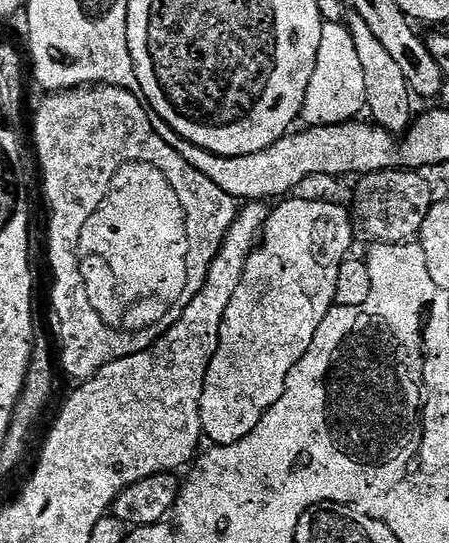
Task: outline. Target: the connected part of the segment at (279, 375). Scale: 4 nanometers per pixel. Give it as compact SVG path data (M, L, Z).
M284 198L270 208L261 238L241 273L241 283L233 289L229 309L225 309L217 353L213 353L213 361L209 361L209 369L205 373L201 425L204 436L220 447L249 437L249 433L257 429L263 414L278 401L281 393L285 393L285 381L293 365L305 357L313 345L313 337L317 337L317 329L321 329L321 321L325 321L331 308L336 306L339 270L352 254L351 238L355 231L351 228L353 215L348 208L347 212L341 204L326 203L323 199L295 198Z

